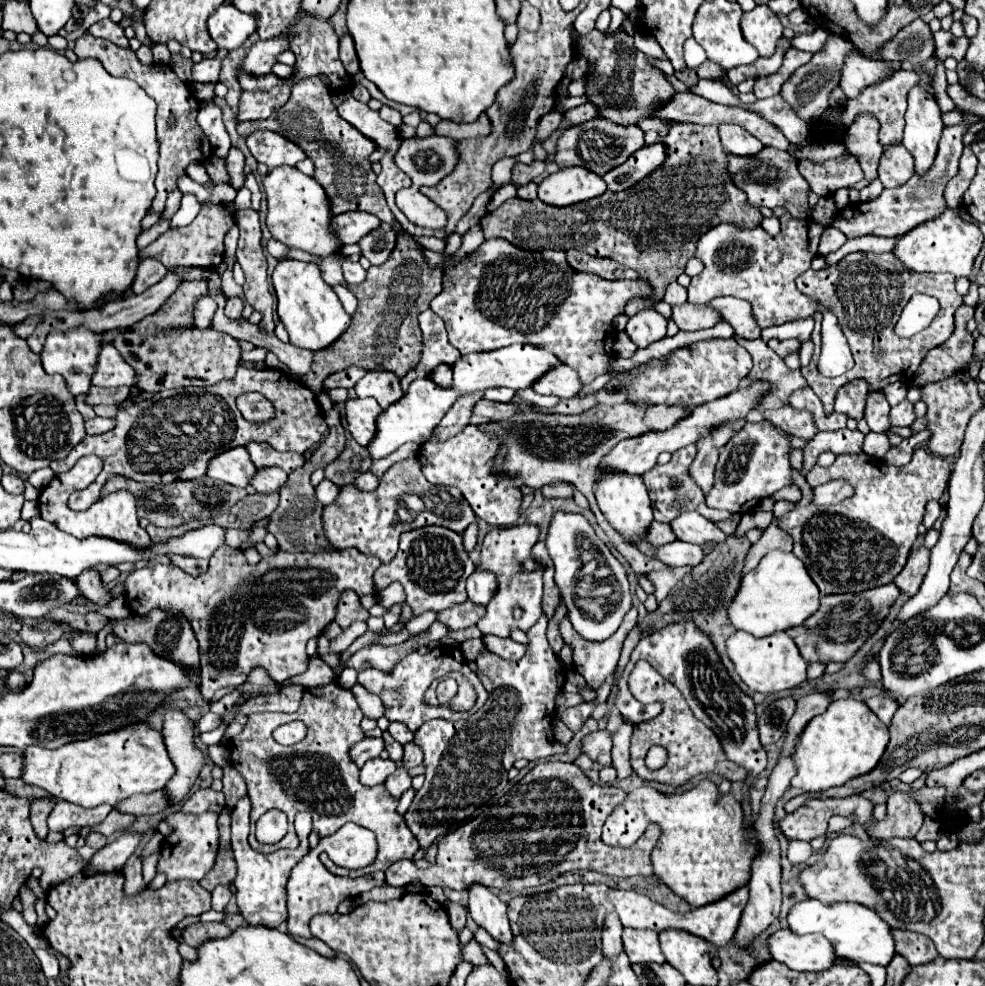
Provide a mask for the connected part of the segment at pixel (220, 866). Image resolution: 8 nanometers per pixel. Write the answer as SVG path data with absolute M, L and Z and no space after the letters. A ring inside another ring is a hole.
M224 808L218 816L218 830L220 830L220 848L216 856L214 868L200 880L200 886L212 892L218 884L232 884L236 876L236 864L230 848L230 808Z

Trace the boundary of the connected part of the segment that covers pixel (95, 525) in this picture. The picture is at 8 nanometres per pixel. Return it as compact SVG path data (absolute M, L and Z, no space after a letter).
M84 456L76 462L76 466L64 474L56 474L52 478L52 482L42 490L40 498L38 498L38 506L40 506L40 516L52 524L56 524L62 532L68 532L76 538L88 538L88 536L106 536L106 538L114 538L138 548L146 548L150 544L150 536L144 528L140 528L138 524L138 516L136 516L136 500L128 490L116 490L100 500L96 500L96 504L92 504L92 508L84 510L84 512L76 512L72 508L68 508L68 496L74 490L82 490L86 488L90 482L94 482L94 478L98 476L102 468L102 462L96 456Z

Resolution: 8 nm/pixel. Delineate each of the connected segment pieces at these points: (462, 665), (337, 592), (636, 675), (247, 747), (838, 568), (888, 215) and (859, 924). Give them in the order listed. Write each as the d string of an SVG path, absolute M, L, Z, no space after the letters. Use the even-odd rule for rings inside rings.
M436 646L432 648L428 654L418 654L418 652L412 652L408 654L404 660L400 660L400 664L396 664L396 668L392 672L380 672L378 668L364 668L364 672L358 672L358 682L372 694L380 696L382 704L384 704L384 716L388 720L400 720L404 724L408 724L408 728L412 728L412 732L416 732L426 720L432 720L432 718L444 718L452 721L456 721L462 718L462 716L454 716L454 714L446 714L444 710L436 708L436 706L428 706L424 702L424 694L426 690L430 688L432 680L434 678L440 678L448 672L460 671L464 676L472 683L476 693L477 700L473 706L470 716L474 712L478 711L485 704L488 699L489 693L482 685L479 678L476 678L476 674L468 668L466 664L466 658L464 654L460 652L460 648L454 648L454 646Z
M222 546L210 558L210 568L200 576L190 576L174 564L150 564L134 570L126 578L126 598L130 610L138 616L144 616L154 608L172 608L176 612L182 612L190 620L200 644L200 692L204 700L210 702L216 690L228 686L242 686L248 672L256 666L266 668L270 678L280 684L290 676L302 674L308 668L310 660L306 654L306 644L336 618L336 602L340 600L342 592L354 590L358 596L376 594L372 574L380 564L382 562L378 558L366 556L356 548L344 548L320 550L314 554L288 554L278 550L276 554L262 558L258 564L252 566L246 562L244 554L238 548Z
M638 662L634 672L630 674L630 692L634 696L638 696L638 700L642 704L646 702L658 702L662 704L662 712L652 718L652 720L634 724L634 732L632 732L632 740L630 740L630 764L632 768L638 772L638 776L648 778L648 780L658 780L658 782L668 782L668 784L684 784L686 780L690 780L696 774L708 774L708 772L716 772L728 780L744 780L746 778L746 770L740 768L738 764L726 760L722 746L718 742L718 736L712 734L712 730L708 726L704 726L700 720L694 718L692 710L688 708L682 692L668 680L664 680L664 676L660 676L648 662ZM654 744L660 744L662 748L666 748L668 752L668 760L662 768L658 770L650 770L644 762L646 754Z
M330 682L322 688L306 688L302 696L302 704L296 712L284 714L284 712L260 712L250 714L246 728L230 740L230 764L238 770L238 774L246 780L248 796L252 800L252 814L250 822L252 828L256 820L270 808L284 810L288 814L290 830L288 836L272 846L262 846L254 842L254 830L250 832L250 846L260 852L274 852L278 848L292 848L292 822L296 812L310 812L314 820L314 830L320 838L334 834L340 830L346 822L356 822L376 834L376 840L380 840L378 856L372 866L358 870L340 868L338 864L332 864L332 860L326 853L320 855L324 866L338 874L338 876L362 876L368 870L386 870L390 864L402 858L410 858L418 850L418 840L408 830L406 822L396 814L396 800L388 796L384 786L368 788L360 784L358 780L358 766L352 764L350 758L350 746L364 738L364 732L360 728L362 712L352 696L352 692L344 690L338 682ZM302 720L308 728L308 734L302 742L294 746L282 746L272 738L272 730L280 724Z
M926 448L914 450L912 460L900 468L884 466L878 458L872 458L866 454L858 454L858 456L842 454L836 458L832 466L828 468L814 466L806 476L810 486L820 486L836 478L846 480L854 488L854 494L850 498L836 504L836 512L820 510L818 506L810 504L806 508L794 508L790 514L784 514L782 518L778 518L776 524L794 538L792 554L804 562L804 566L808 568L808 574L812 576L812 580L816 582L822 594L864 592L876 586L890 584L894 576L904 568L910 548L918 538L918 524L922 522L926 502L932 498L940 498L948 484L948 478L950 478L948 462L940 456L932 456Z
M968 126L944 128L936 160L934 160L932 168L924 176L914 174L906 184L902 184L900 188L884 190L872 202L858 202L858 204L852 204L852 206L840 210L838 216L832 220L832 226L840 228L848 238L856 238L856 236L864 236L864 234L894 238L894 236L906 234L908 230L912 230L914 226L918 226L918 224L922 224L926 220L932 220L932 218L940 216L944 212L944 208L946 208L942 192L944 192L946 182L952 176L956 176L956 172L958 172L958 162L960 162L962 150L964 150L962 136L966 134L966 130L968 130Z
M814 898L802 900L790 908L788 928L796 932L798 936L808 934L808 932L824 934L838 956L850 958L856 964L870 962L870 964L886 966L894 956L894 940L890 934L890 926L876 912L856 902L840 902L840 904L826 906Z

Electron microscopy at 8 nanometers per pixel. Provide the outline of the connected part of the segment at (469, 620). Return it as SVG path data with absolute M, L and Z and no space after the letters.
M466 600L464 604L456 604L438 614L438 620L444 622L450 630L474 626L478 624L480 618L484 618L484 608L480 608L480 604L472 604L470 600Z

